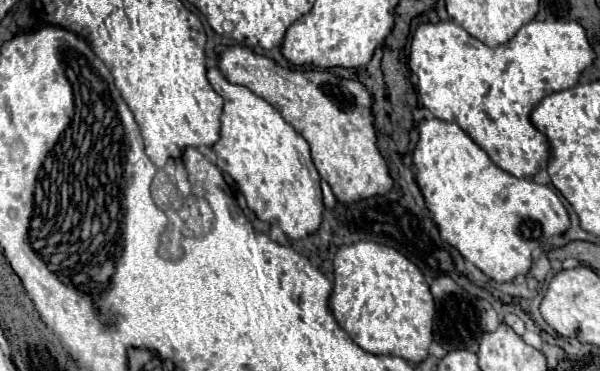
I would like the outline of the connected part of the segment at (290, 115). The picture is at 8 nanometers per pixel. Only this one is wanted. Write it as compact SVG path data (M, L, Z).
M216 47L216 53L220 55L218 67L230 83L244 85L254 95L266 99L284 117L284 121L290 123L308 141L310 153L320 177L330 183L340 203L354 203L356 199L384 195L384 191L390 191L392 179L390 179L386 161L382 159L376 147L376 135L374 135L372 111L370 111L372 99L370 99L370 93L358 81L338 79L330 71L288 71L278 67L272 59L254 55L250 49L244 49L244 47Z

